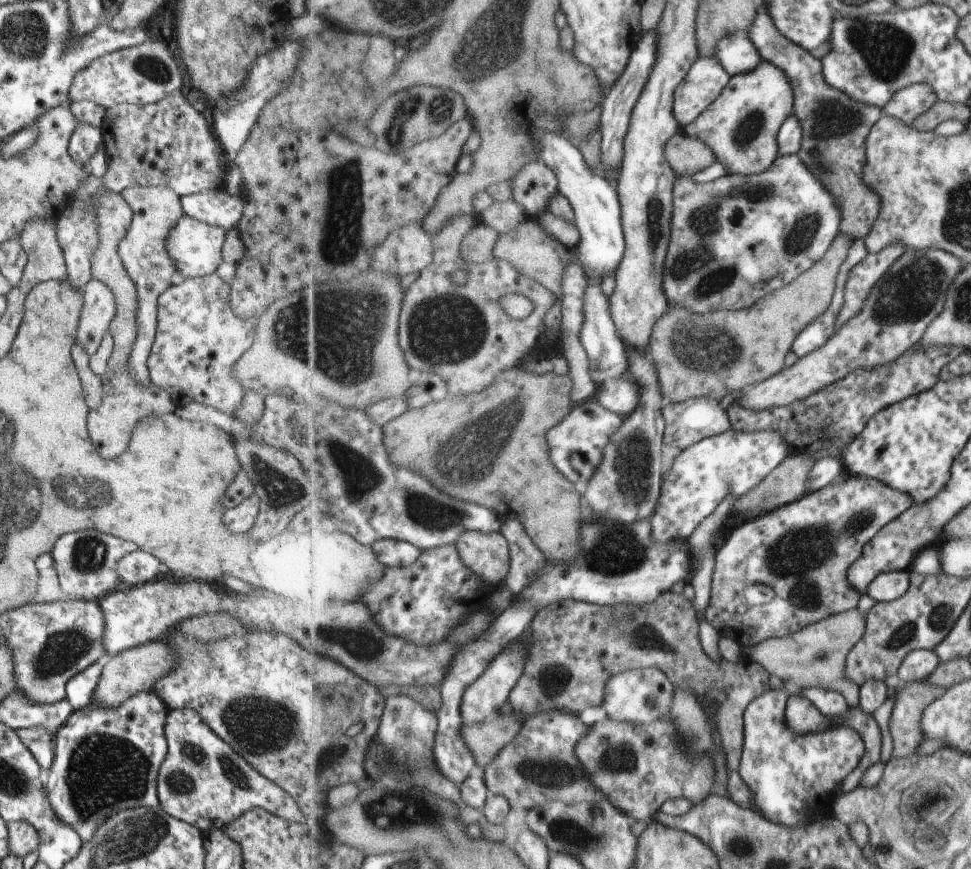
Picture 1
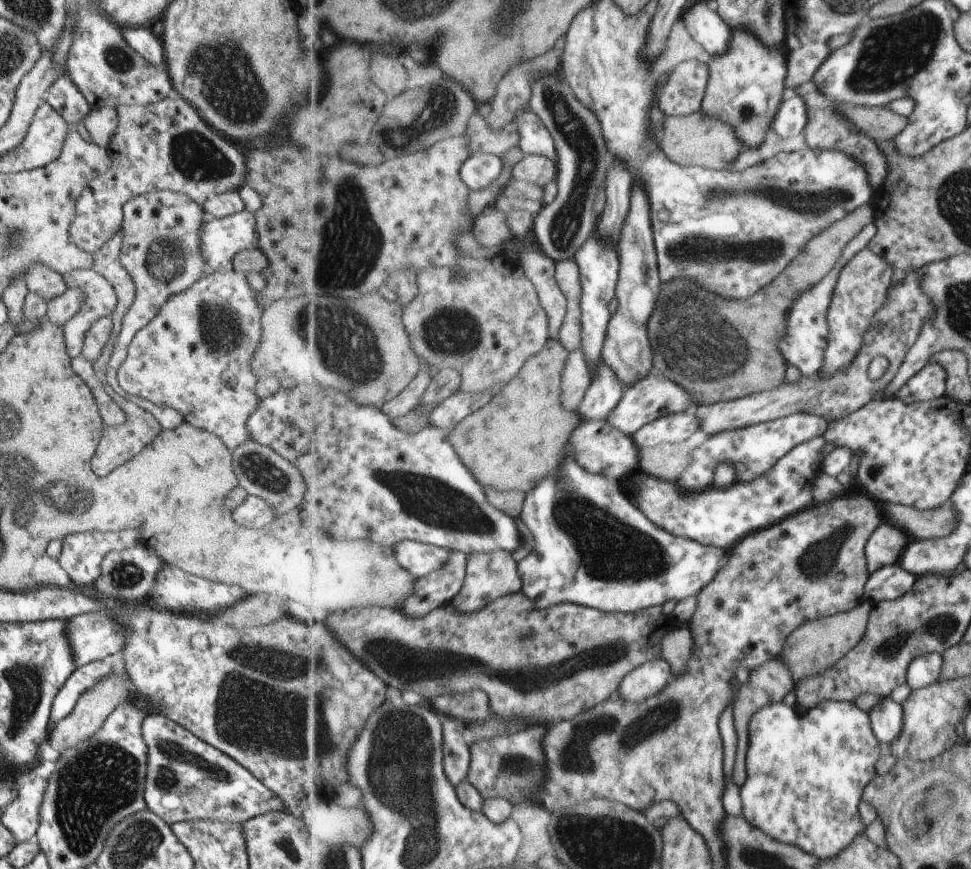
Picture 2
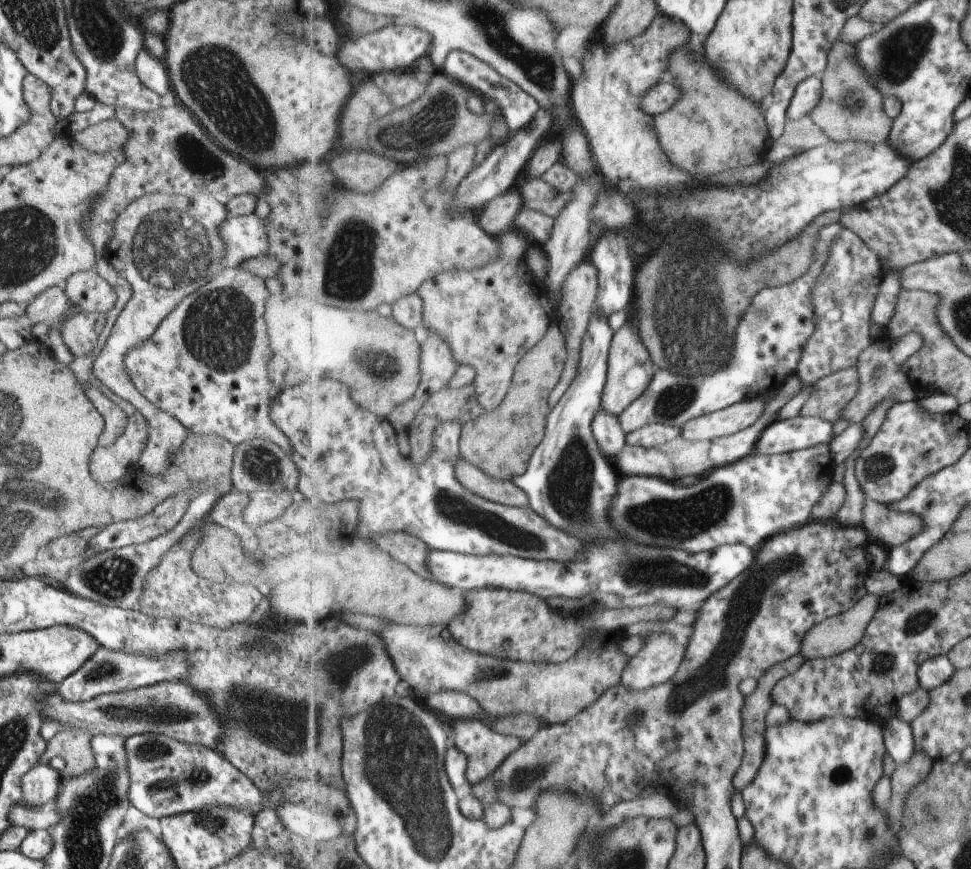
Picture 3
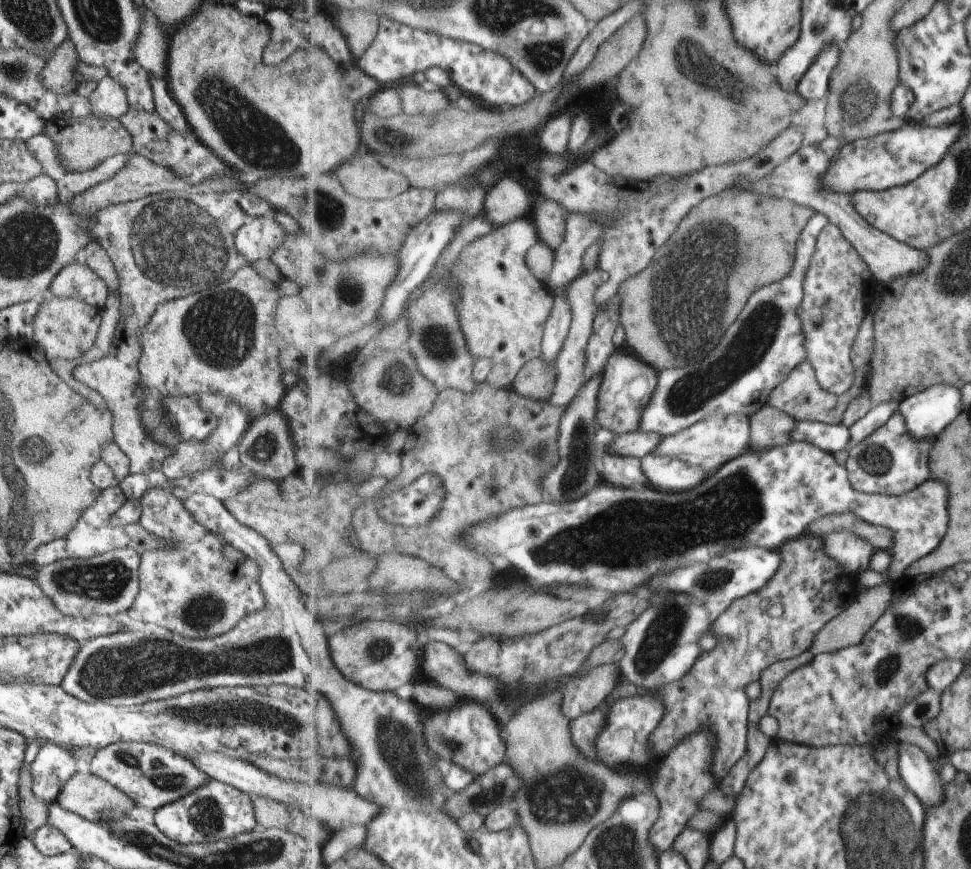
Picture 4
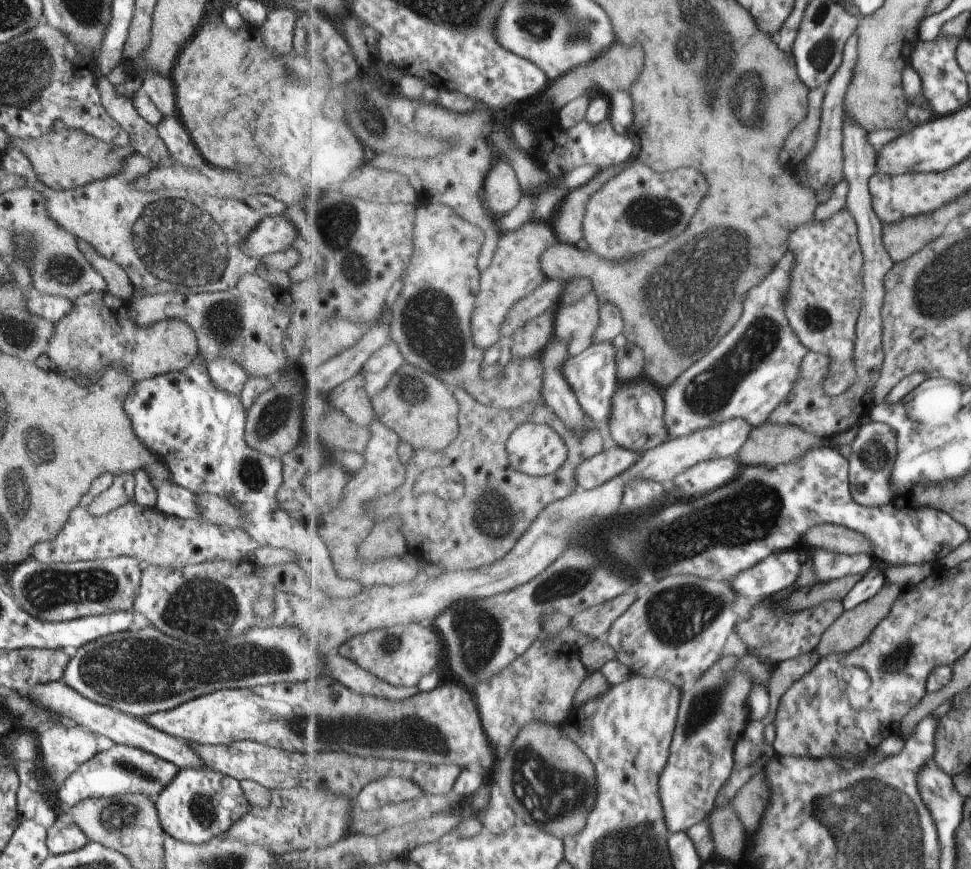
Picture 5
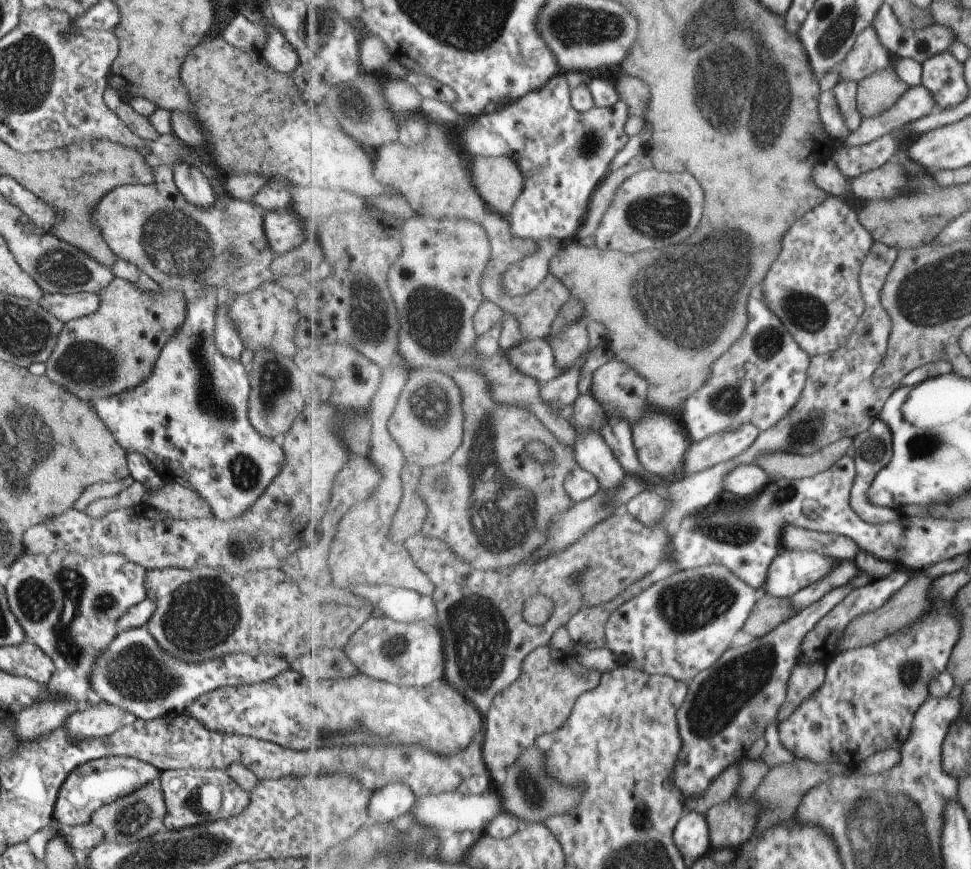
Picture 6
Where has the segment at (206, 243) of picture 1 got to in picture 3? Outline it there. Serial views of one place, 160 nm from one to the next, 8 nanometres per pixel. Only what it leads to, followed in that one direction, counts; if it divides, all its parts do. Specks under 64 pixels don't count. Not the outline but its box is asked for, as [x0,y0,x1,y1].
[217,214,267,267]

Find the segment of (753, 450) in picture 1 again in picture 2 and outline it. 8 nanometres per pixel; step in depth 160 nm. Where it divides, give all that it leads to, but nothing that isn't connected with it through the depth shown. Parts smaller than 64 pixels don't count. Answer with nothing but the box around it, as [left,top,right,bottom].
[676,414,830,492]

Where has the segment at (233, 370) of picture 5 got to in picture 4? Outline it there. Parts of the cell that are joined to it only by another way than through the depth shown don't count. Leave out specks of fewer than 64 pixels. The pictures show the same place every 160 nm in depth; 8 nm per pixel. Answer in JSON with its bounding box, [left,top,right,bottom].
[160,393,249,480]

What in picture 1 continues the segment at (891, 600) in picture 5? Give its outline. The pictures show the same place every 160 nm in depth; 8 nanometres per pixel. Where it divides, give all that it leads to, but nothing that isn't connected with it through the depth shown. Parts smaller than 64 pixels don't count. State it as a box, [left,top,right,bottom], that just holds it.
[742,608,866,710]

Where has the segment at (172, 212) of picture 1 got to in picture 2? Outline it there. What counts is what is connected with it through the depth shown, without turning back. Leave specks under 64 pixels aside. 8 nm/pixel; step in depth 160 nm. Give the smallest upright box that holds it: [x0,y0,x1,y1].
[104,189,209,430]

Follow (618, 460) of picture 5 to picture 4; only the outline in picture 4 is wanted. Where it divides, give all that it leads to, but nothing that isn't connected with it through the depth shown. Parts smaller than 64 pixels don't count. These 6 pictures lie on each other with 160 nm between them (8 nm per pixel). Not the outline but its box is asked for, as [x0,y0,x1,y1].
[613,431,662,459]

